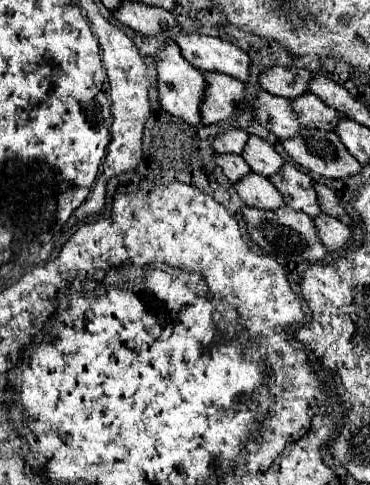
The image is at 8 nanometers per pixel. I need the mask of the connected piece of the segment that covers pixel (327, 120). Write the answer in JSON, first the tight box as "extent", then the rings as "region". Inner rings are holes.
{"extent":[291,94,343,130],"region":[[[303,94],[291,100],[291,108],[297,114],[299,122],[307,128],[323,128],[323,130],[333,130],[337,120],[343,118],[341,112],[335,112],[327,104],[323,104],[315,94]]]}

